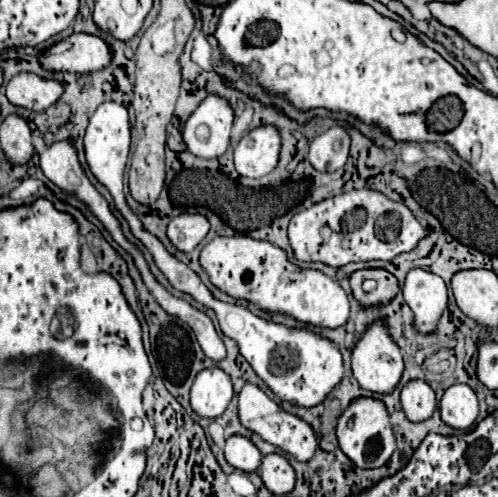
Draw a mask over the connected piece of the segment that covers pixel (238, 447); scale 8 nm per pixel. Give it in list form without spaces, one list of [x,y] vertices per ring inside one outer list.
[[[232,435],[226,439],[224,445],[224,455],[226,461],[240,469],[240,471],[258,471],[260,463],[262,463],[262,453],[258,451],[258,447],[244,435]]]

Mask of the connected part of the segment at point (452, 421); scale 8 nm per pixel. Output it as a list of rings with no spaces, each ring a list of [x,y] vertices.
[[[456,383],[448,387],[440,401],[442,421],[454,429],[468,429],[478,417],[478,399],[470,385]]]

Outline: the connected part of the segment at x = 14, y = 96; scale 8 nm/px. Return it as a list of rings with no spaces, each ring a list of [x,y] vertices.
[[[18,73],[6,87],[6,97],[18,107],[32,111],[44,111],[54,105],[64,93],[60,81],[48,81],[36,73]]]

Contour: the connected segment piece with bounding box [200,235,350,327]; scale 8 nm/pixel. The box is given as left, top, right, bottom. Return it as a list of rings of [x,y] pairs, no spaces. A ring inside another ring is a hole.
[[[250,235],[214,237],[202,249],[200,265],[220,291],[246,299],[270,313],[280,311],[318,327],[340,327],[348,321],[350,305],[340,283],[318,269],[300,269],[288,259],[284,249],[270,241],[258,241]]]

